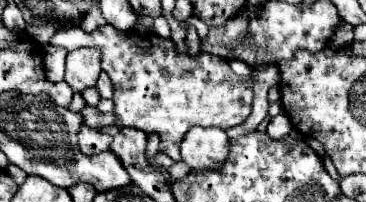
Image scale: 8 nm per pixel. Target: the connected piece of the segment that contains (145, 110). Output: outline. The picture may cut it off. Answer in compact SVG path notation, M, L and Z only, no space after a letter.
M102 25L92 33L82 29L62 29L50 39L52 47L74 51L78 47L96 47L102 51L102 69L114 83L114 113L118 127L142 127L160 135L160 149L175 161L181 161L180 141L194 125L228 129L242 123L252 113L252 79L238 77L228 61L202 53L198 57L178 55L170 39L154 33L120 31Z

